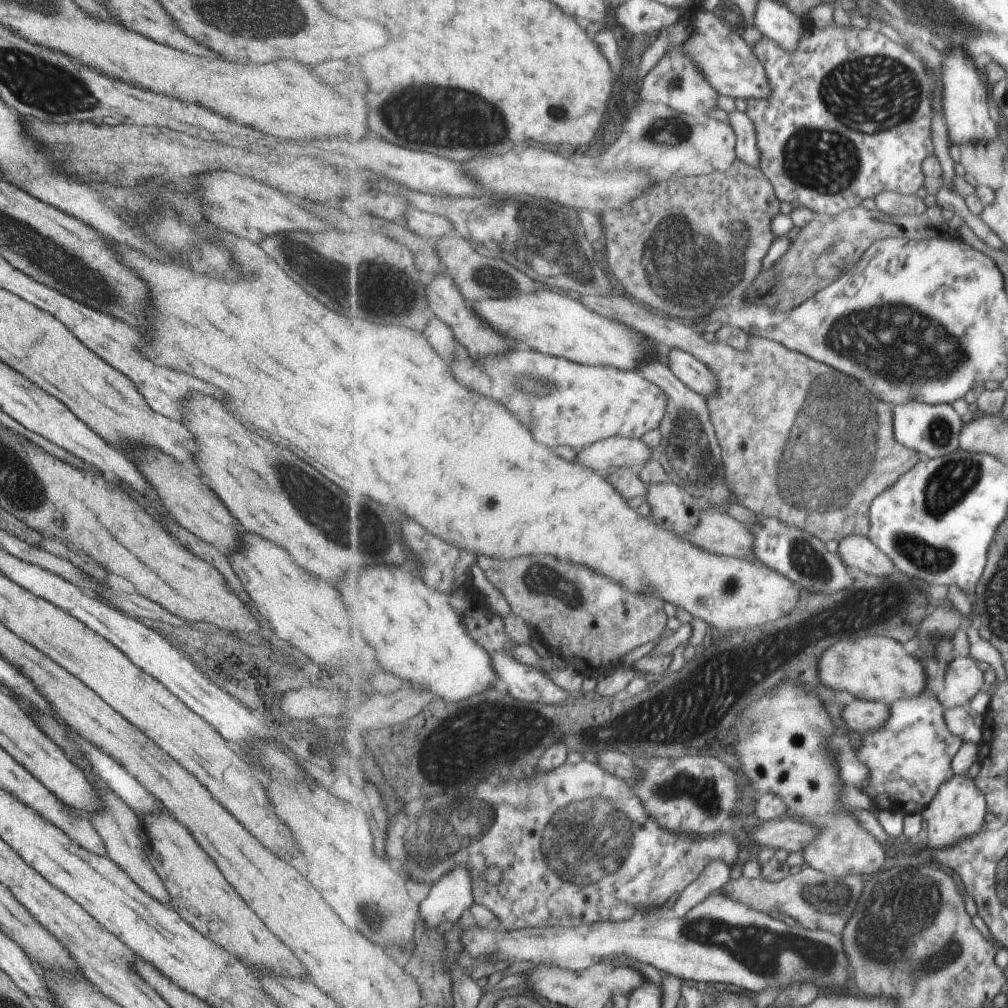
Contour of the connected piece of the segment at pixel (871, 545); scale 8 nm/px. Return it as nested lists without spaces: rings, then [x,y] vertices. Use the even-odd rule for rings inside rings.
[[[852,534],[840,539],[837,552],[847,566],[875,574],[883,573],[884,576],[892,571],[892,560],[869,536]]]

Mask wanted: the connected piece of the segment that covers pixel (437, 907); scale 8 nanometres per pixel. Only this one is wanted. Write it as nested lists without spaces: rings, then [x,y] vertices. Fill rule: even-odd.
[[[457,867],[432,885],[426,899],[420,902],[420,916],[428,929],[445,929],[462,920],[463,912],[475,902],[472,875],[468,867]]]

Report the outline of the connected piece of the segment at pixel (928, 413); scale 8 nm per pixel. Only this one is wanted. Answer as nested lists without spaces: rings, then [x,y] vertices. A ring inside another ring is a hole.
[[[912,399],[908,403],[894,404],[894,433],[896,440],[919,451],[926,458],[942,457],[960,448],[960,434],[965,424],[950,403],[931,404]]]

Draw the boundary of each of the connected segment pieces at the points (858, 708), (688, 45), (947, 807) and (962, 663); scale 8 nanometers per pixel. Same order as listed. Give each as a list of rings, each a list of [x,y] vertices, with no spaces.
[[[857,698],[844,706],[841,718],[849,731],[861,736],[880,729],[890,714],[890,707],[886,704]]]
[[[701,9],[691,18],[693,31],[683,42],[682,48],[692,56],[702,74],[720,94],[729,98],[762,99],[772,97],[773,86],[768,80],[764,64],[757,58],[753,48],[737,34],[737,29],[731,26],[719,12]]]
[[[953,775],[944,782],[935,798],[921,811],[927,824],[927,846],[931,849],[944,849],[951,845],[959,845],[965,837],[975,836],[983,828],[985,816],[989,808],[985,793],[968,775]]]
[[[957,657],[944,676],[944,689],[938,698],[946,710],[953,707],[967,707],[979,692],[986,689],[984,670],[973,657]]]

